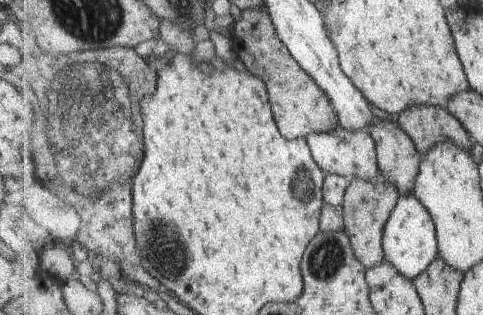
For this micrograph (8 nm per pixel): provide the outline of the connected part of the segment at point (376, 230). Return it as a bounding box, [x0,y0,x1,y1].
[343,180,400,270]

